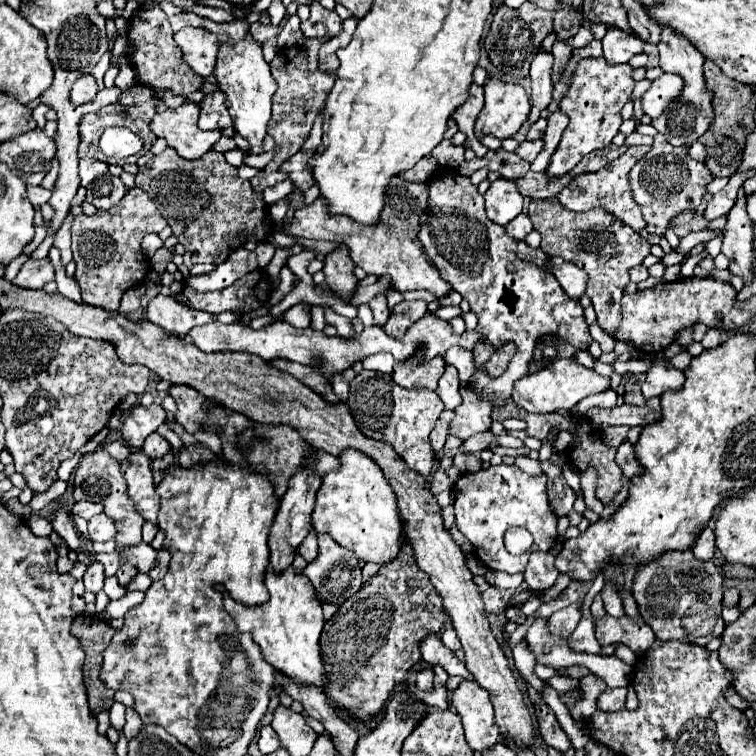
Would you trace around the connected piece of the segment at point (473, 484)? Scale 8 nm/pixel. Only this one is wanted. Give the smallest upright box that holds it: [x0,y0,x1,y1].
[454,466,556,574]

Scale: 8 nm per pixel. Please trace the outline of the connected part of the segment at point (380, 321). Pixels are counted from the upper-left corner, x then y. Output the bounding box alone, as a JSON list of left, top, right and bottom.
[368,294,390,326]

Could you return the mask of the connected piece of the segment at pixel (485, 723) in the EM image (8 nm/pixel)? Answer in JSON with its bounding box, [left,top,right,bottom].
[452,680,500,752]

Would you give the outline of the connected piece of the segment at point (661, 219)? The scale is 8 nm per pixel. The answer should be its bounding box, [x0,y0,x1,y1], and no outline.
[628,134,712,236]

